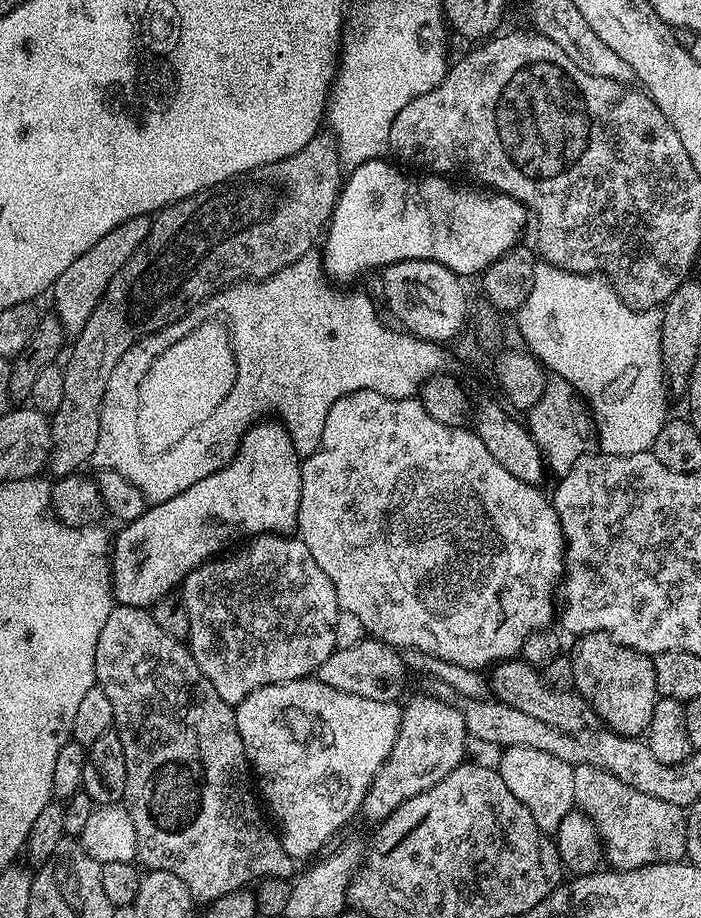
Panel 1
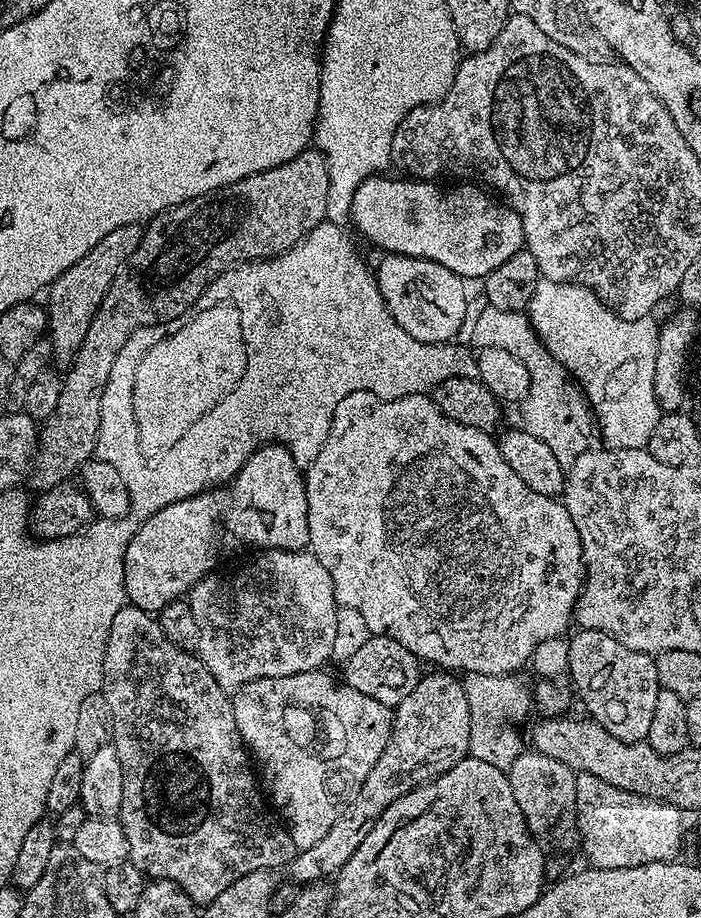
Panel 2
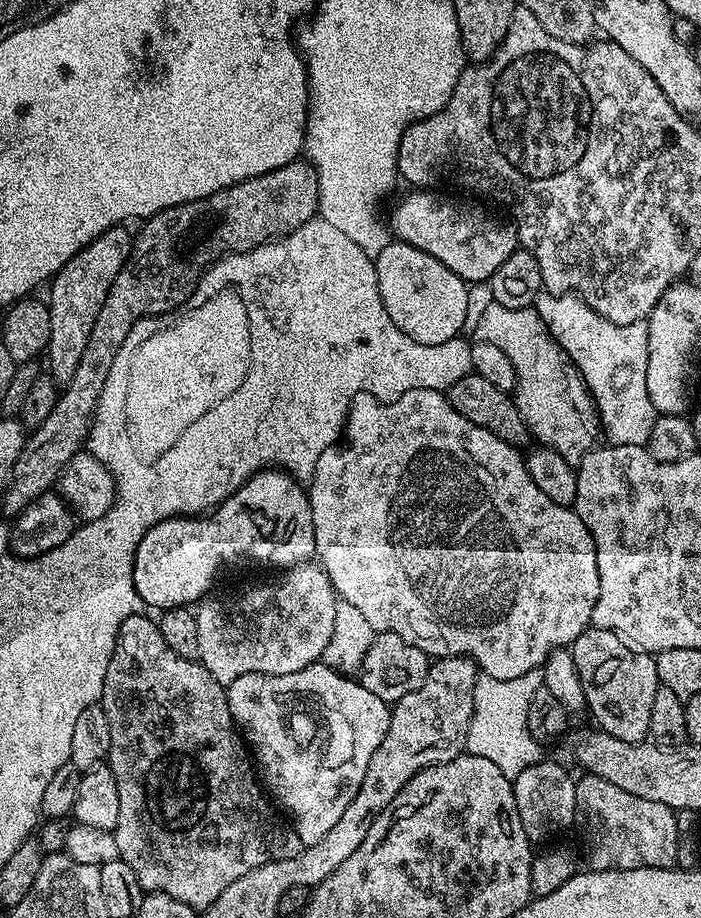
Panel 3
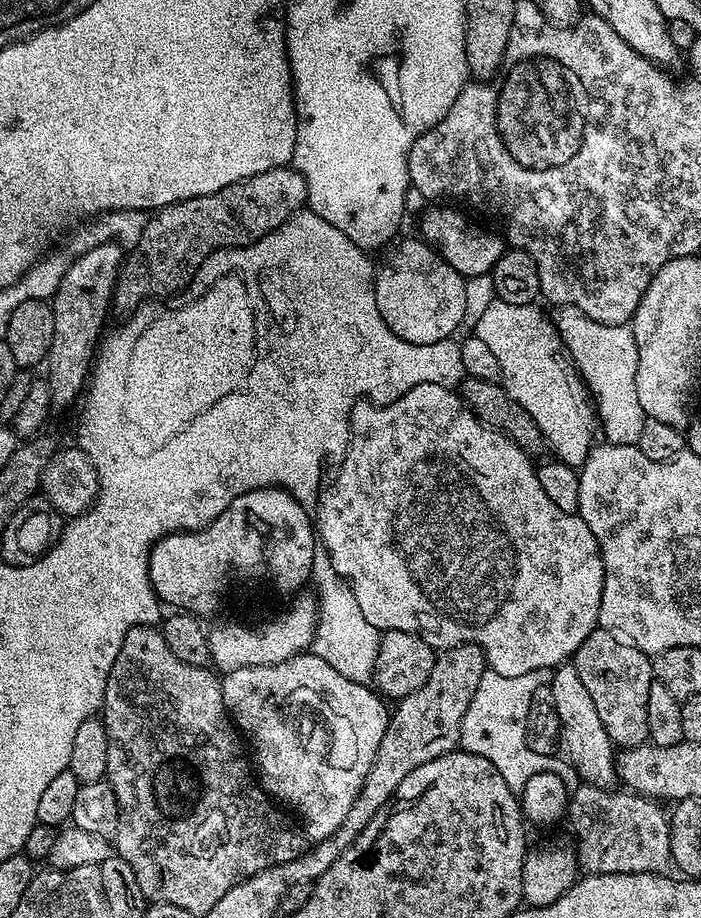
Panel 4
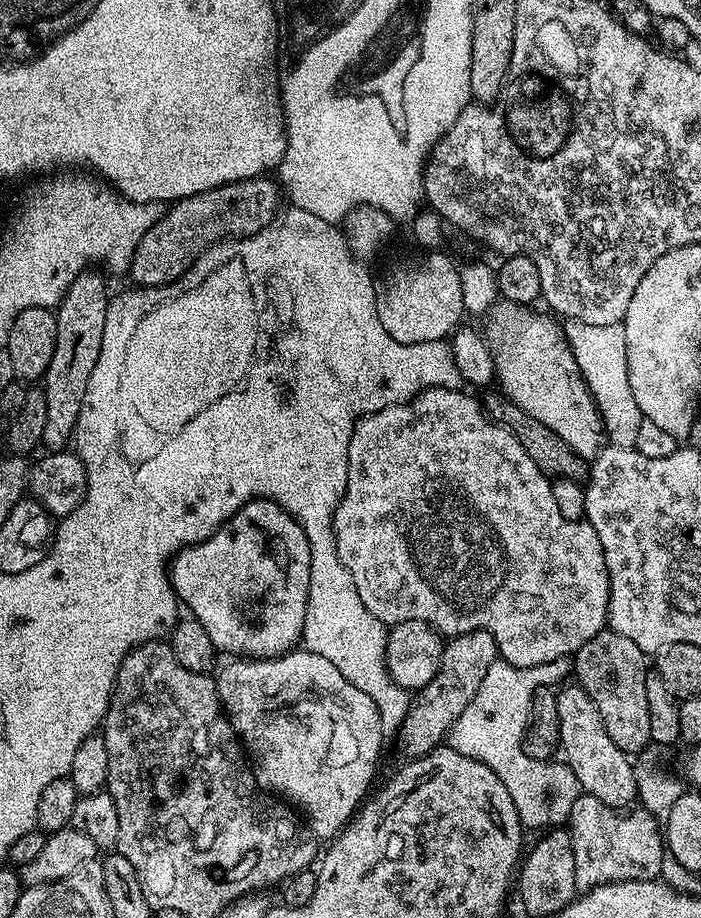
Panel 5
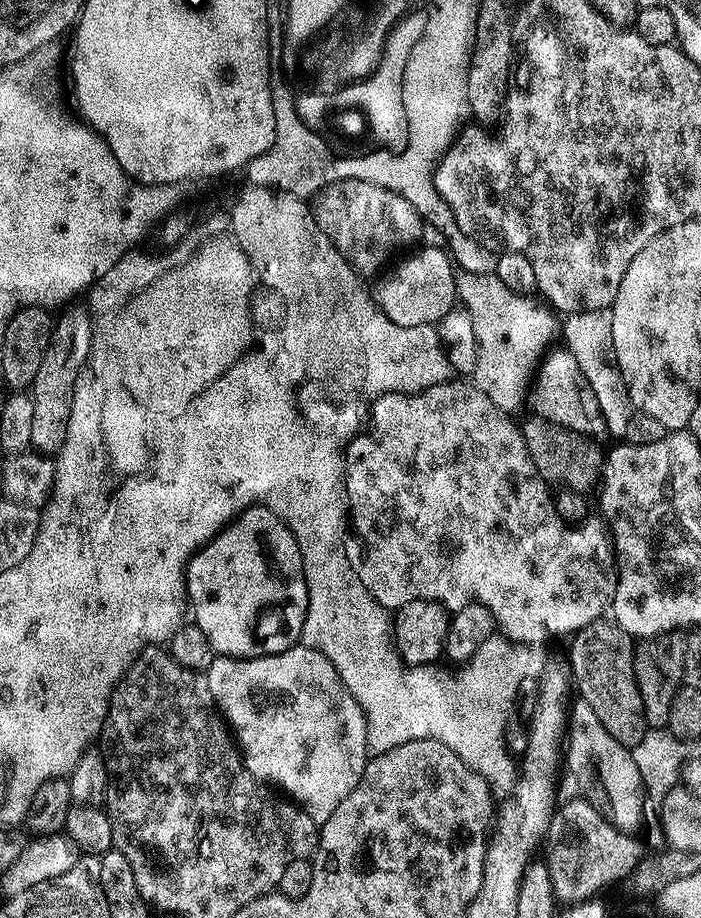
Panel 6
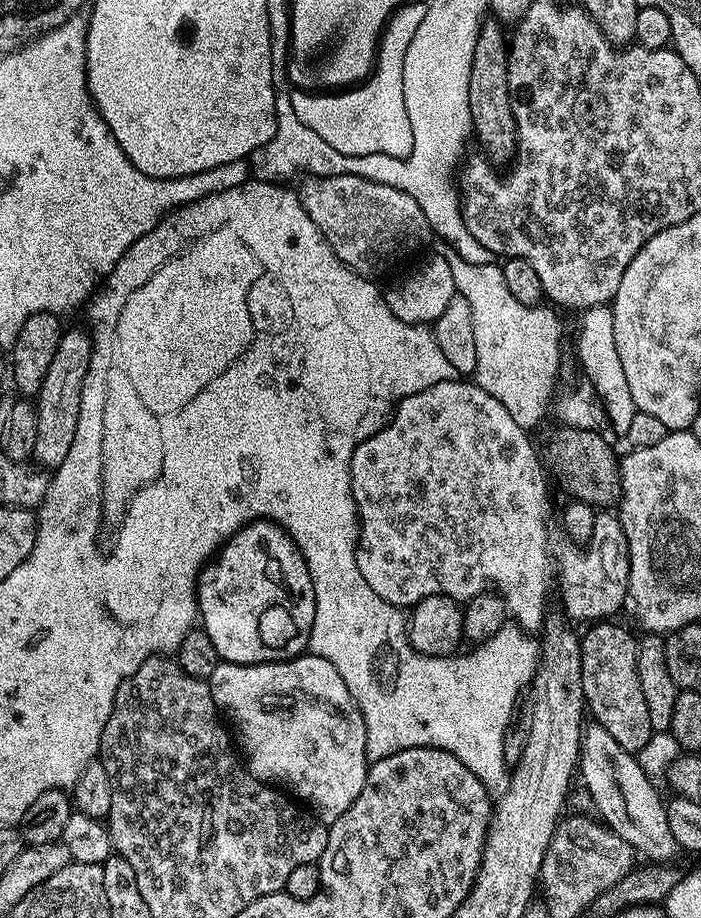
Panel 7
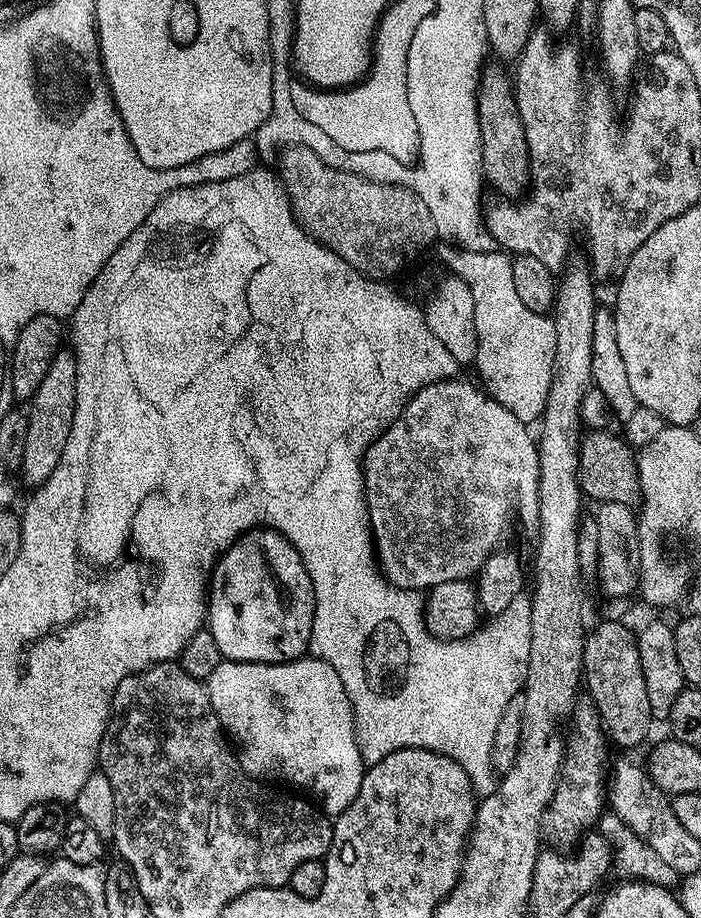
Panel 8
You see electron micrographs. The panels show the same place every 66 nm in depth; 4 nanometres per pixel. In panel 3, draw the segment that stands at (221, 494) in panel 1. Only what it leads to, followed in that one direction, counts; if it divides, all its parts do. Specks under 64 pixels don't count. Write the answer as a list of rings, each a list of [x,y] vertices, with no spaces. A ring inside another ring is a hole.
[[[283,470],[255,472],[233,496],[226,497],[207,514],[174,514],[169,520],[158,520],[140,538],[138,550],[132,554],[132,585],[141,605],[155,610],[187,608],[205,599],[213,591],[216,575],[231,560],[245,560],[264,568],[291,570],[307,564],[316,555],[314,514],[310,510],[308,493],[301,481]]]

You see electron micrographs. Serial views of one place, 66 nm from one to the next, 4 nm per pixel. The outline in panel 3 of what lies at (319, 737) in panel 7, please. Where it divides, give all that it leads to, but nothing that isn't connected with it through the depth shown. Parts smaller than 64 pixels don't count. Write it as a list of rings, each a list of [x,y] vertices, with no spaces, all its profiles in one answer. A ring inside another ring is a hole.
[[[323,662],[294,674],[242,674],[242,678],[234,678],[226,686],[226,691],[232,723],[244,737],[267,791],[276,792],[275,803],[284,807],[294,821],[300,841],[306,846],[318,842],[326,830],[338,823],[354,794],[358,794],[362,778],[366,778],[366,766],[374,758],[378,742],[386,738],[386,726],[390,726],[392,717],[390,705],[378,694],[370,694],[359,679],[335,672]]]

